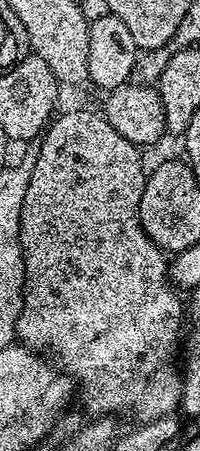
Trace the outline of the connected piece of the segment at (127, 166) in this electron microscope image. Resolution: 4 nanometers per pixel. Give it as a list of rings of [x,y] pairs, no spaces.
[[[73,109],[62,117],[54,116],[39,144],[41,146],[37,149],[37,162],[29,169],[27,195],[23,195],[23,211],[19,219],[19,239],[25,264],[25,298],[17,320],[16,340],[26,349],[52,358],[61,372],[75,383],[80,396],[82,393],[87,400],[93,401],[94,407],[101,409],[97,411],[102,414],[130,413],[131,416],[138,417],[138,422],[141,423],[176,414],[181,405],[183,388],[183,373],[179,368],[179,334],[183,329],[183,301],[182,298],[181,301],[177,298],[178,290],[169,276],[170,262],[167,260],[165,250],[160,249],[146,235],[139,219],[139,199],[143,195],[147,176],[147,169],[141,166],[142,150],[127,139],[123,139],[123,135],[119,135],[119,131],[115,131],[115,127],[107,123],[105,116],[93,109]]]

